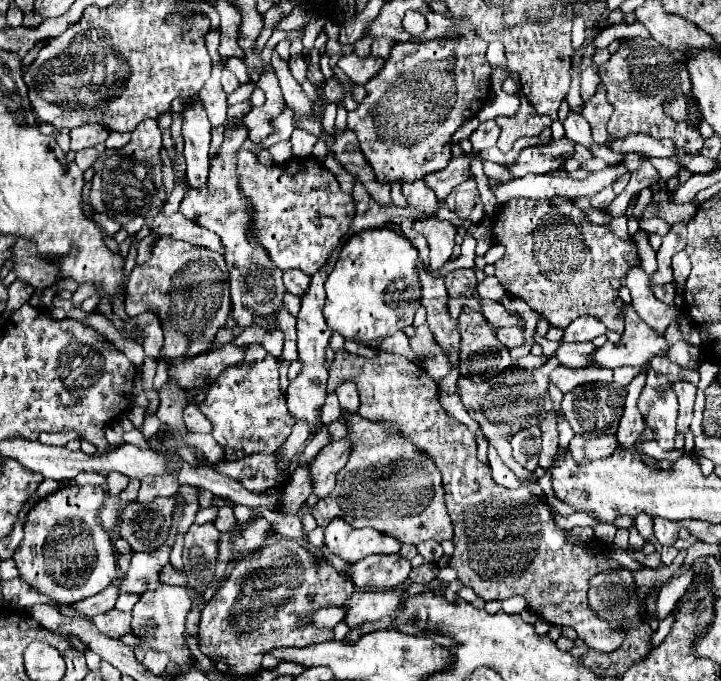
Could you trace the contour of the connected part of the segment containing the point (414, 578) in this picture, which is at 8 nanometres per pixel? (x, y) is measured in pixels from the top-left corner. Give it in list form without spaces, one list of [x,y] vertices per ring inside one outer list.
[[[423,563],[423,565],[411,569],[409,581],[411,581],[411,583],[421,583],[421,585],[425,585],[425,583],[431,583],[431,581],[437,577],[437,573],[439,573],[437,565],[433,565],[433,563]]]

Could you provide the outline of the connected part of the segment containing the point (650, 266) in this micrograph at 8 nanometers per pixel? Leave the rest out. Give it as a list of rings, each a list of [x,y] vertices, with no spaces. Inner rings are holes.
[[[637,231],[637,235],[635,235],[635,241],[637,241],[637,245],[639,245],[641,265],[643,265],[645,273],[653,275],[653,273],[657,271],[657,259],[655,259],[655,251],[651,249],[651,245],[649,245],[649,239],[647,239],[647,237],[649,237],[649,235],[647,235],[645,231]]]

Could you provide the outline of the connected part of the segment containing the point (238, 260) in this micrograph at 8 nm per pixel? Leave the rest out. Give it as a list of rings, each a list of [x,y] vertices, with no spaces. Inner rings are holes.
[[[243,101],[239,105],[231,105],[227,109],[227,127],[225,127],[225,139],[221,149],[211,161],[209,169],[209,181],[201,189],[189,189],[181,201],[181,213],[199,223],[201,227],[215,231],[225,245],[225,263],[229,269],[231,279],[231,319],[239,327],[253,327],[255,317],[261,317],[263,321],[259,327],[265,333],[277,331],[277,323],[271,319],[281,307],[283,307],[283,295],[285,285],[281,281],[283,271],[273,265],[269,259],[269,253],[261,245],[249,243],[249,231],[251,231],[251,211],[253,203],[241,193],[239,189],[239,177],[237,177],[237,151],[249,137],[249,129],[243,123],[243,117],[251,111],[251,103]]]

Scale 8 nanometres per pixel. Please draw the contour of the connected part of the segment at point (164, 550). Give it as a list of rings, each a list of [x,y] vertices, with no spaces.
[[[177,503],[175,515],[173,515],[173,527],[163,547],[159,547],[153,553],[133,553],[127,577],[119,585],[121,593],[145,593],[145,591],[155,591],[159,587],[159,569],[169,563],[169,553],[175,541],[177,521],[181,517],[181,511],[183,507]]]

